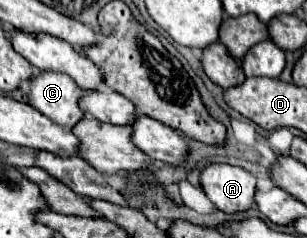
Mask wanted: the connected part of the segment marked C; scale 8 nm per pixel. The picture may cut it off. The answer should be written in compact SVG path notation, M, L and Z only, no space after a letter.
M43 70L29 80L29 104L59 126L71 128L83 118L77 106L81 94L83 90L63 72Z

